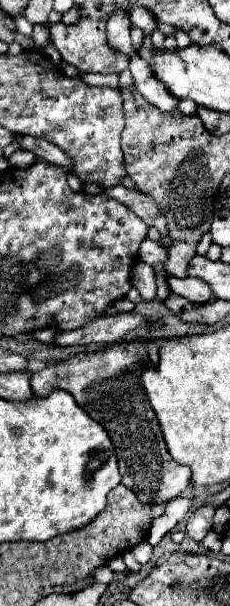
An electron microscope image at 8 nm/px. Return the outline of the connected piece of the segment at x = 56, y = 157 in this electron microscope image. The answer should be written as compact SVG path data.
M17 137L17 141L21 143L23 149L27 151L33 151L37 157L41 159L47 159L51 163L57 163L61 167L65 167L69 173L71 173L71 159L63 153L63 149L51 145L49 141L45 139L35 139L35 137Z

